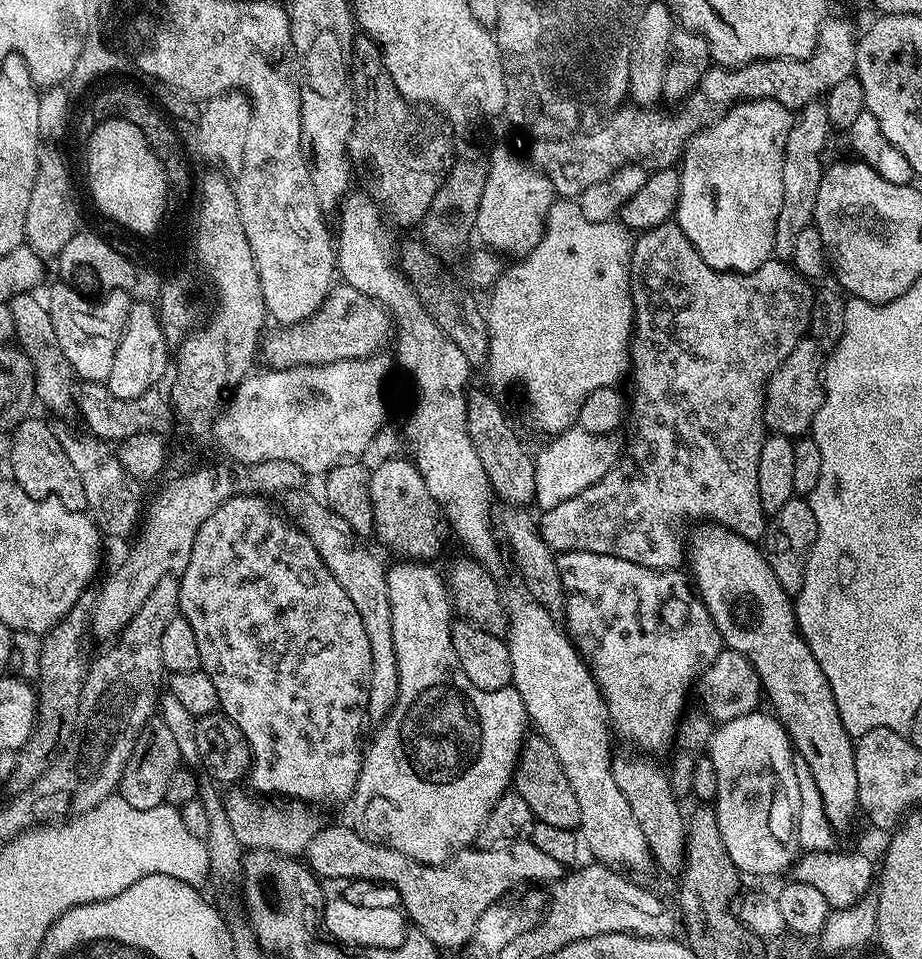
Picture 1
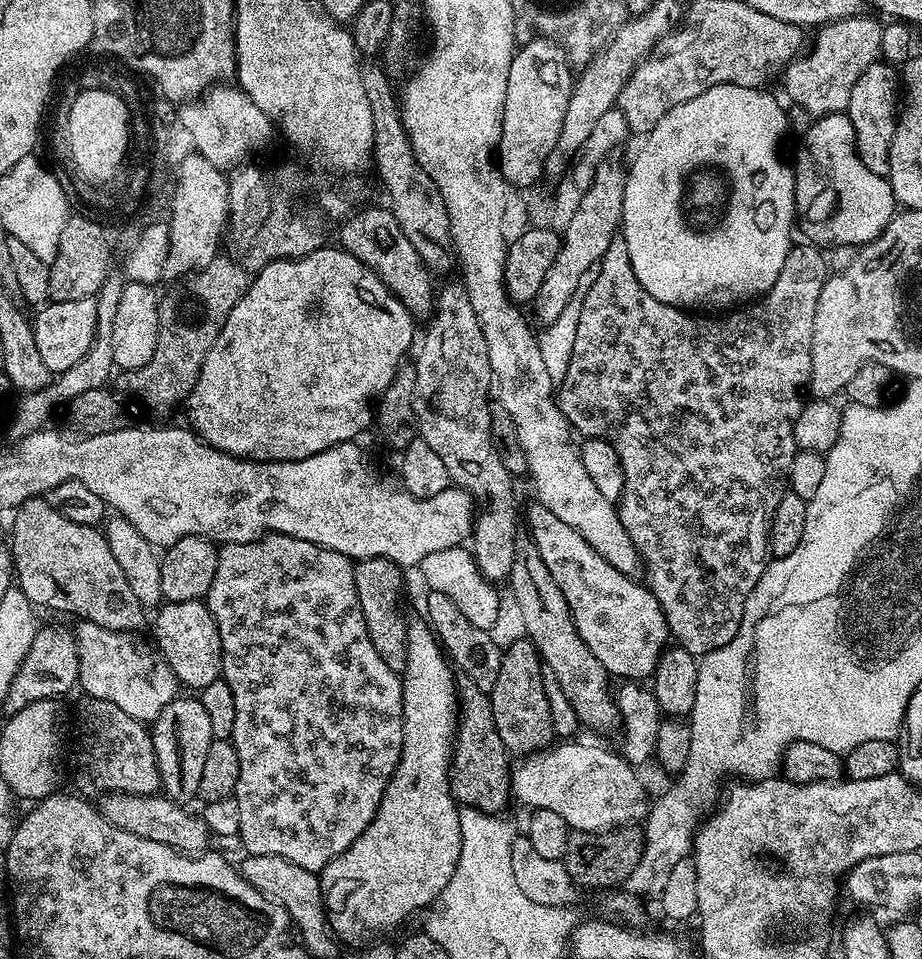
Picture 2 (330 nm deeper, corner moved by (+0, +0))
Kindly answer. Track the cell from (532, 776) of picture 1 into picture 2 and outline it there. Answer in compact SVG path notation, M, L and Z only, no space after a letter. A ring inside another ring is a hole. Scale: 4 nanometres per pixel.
M521 638L514 641L509 648L503 649L498 678L490 695L498 738L502 738L504 749L513 757L539 752L553 743L550 702L546 702L546 690L542 690L542 674L545 670L538 650L529 639Z

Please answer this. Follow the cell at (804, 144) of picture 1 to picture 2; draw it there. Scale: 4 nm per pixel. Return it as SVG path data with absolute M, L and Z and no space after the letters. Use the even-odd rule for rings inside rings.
M868 14L847 17L821 27L815 33L812 49L810 44L807 51L797 56L782 73L789 98L798 107L805 108L812 118L847 112L850 94L858 78L862 78L862 70L881 59L882 32L881 21L871 20Z

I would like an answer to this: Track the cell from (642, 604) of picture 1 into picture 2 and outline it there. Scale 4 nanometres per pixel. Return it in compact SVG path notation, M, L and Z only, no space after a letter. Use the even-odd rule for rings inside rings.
M532 502L528 508L526 532L558 584L578 634L609 677L621 676L619 679L624 682L647 681L670 644L668 623L658 598L637 579L614 570L578 530L566 526L562 518L550 514L539 502Z

